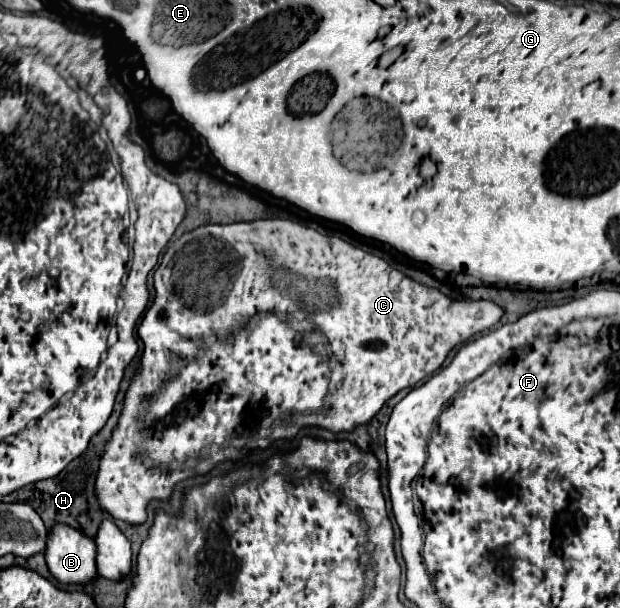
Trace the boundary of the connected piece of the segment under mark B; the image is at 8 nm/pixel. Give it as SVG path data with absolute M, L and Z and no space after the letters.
M55 523L51 527L45 561L51 575L65 585L87 583L97 577L95 541L67 523Z

